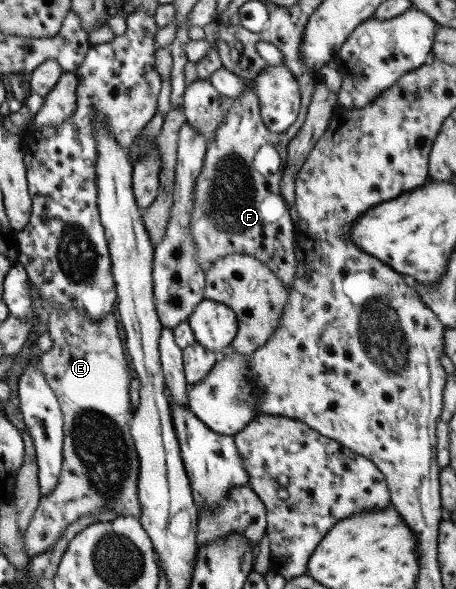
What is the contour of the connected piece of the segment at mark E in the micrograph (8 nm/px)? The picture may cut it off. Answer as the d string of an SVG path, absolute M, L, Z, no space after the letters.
M57 306L56 311L52 311L47 319L48 334L50 340L52 340L52 347L41 354L38 357L38 365L40 365L40 371L44 375L44 381L48 383L48 388L54 393L56 401L61 413L62 426L64 432L62 454L61 454L61 469L54 484L54 490L46 496L40 496L38 500L37 507L33 510L32 518L28 525L26 525L26 531L24 531L23 536L23 546L27 555L36 556L37 554L47 552L48 550L54 549L58 540L64 530L68 528L73 522L76 522L78 518L88 516L88 514L100 514L101 519L110 519L113 517L118 517L120 515L134 516L134 518L139 518L140 516L140 505L137 501L137 480L138 480L138 457L133 445L132 435L129 433L129 421L133 416L133 409L130 406L130 400L128 399L128 385L130 379L132 378L132 373L130 374L130 368L126 363L126 358L124 358L124 348L122 348L122 342L118 338L118 330L116 330L116 321L111 313L107 318L100 320L92 320L84 317L83 313L74 311L69 311L68 314L60 314L59 307Z

